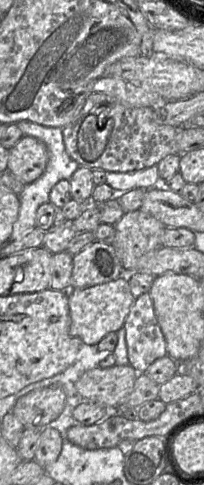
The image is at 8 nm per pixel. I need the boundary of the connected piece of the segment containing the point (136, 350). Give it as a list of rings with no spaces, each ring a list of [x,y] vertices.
[[[149,292],[135,299],[123,327],[129,364],[137,372],[144,373],[155,360],[167,355],[166,341]]]

